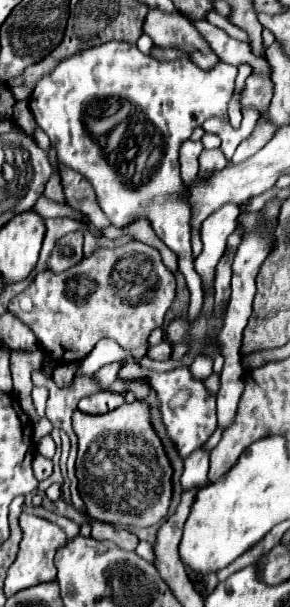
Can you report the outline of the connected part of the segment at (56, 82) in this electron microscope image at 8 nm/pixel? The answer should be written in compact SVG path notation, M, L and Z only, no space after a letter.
M112 40L62 60L36 84L30 96L30 108L38 126L48 134L52 146L56 148L58 164L72 168L92 184L106 218L114 226L122 228L130 222L130 218L144 216L152 222L160 240L178 254L178 269L186 278L190 292L188 320L197 318L204 300L202 281L195 271L192 257L190 208L186 204L186 188L180 178L178 148L204 120L228 120L228 102L234 94L236 74L238 68L224 62L204 72L188 58L156 60L140 52L135 44Z

